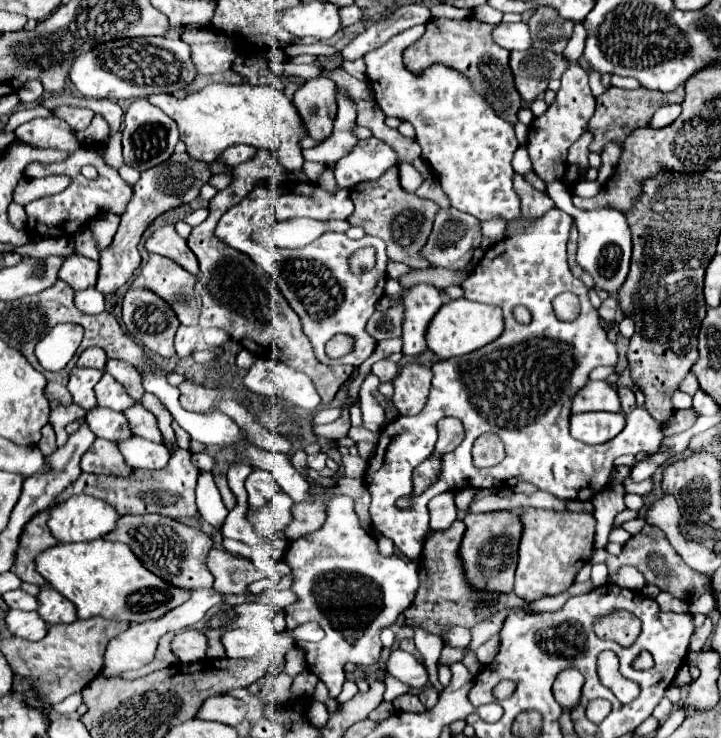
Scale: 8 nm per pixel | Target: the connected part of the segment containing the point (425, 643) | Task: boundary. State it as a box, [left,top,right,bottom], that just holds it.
[414,630,444,693]

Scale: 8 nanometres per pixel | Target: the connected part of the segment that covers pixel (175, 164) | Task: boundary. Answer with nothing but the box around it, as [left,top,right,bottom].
[96,152,210,294]

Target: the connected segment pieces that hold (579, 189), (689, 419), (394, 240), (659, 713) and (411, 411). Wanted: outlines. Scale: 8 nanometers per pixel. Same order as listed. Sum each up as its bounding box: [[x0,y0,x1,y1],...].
[[572,180,600,198],[664,410,696,436],[348,166,438,268],[654,697,672,722],[394,364,432,416]]

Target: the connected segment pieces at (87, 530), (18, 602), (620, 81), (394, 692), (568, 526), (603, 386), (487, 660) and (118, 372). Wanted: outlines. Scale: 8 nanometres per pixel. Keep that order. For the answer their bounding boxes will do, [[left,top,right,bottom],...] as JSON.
[[48,496,118,542],[2,590,38,610],[611,75,641,89],[384,676,410,702],[514,508,596,602],[572,380,622,412],[476,634,500,666],[104,360,144,404]]

